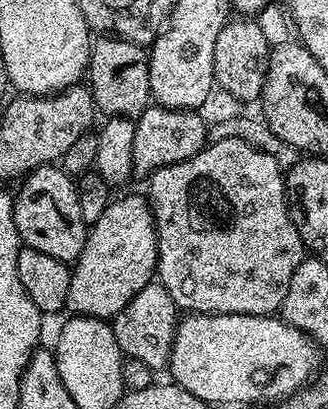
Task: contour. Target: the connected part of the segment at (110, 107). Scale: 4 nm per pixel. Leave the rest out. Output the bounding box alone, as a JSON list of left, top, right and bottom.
[88,36,150,116]

